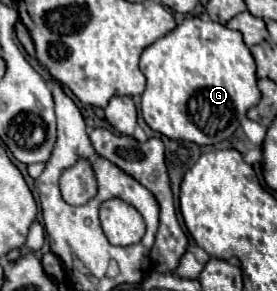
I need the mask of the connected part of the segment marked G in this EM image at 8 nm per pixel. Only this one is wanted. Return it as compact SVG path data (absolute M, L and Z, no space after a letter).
M186 17L174 31L146 47L140 55L140 71L146 77L146 91L142 93L142 117L150 129L176 141L190 141L198 145L214 145L228 139L246 117L246 111L260 101L256 87L256 65L238 31L226 25L204 21L200 17Z

